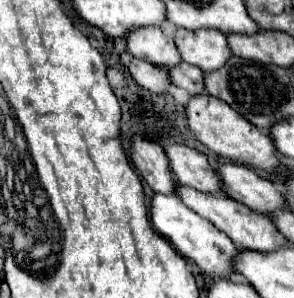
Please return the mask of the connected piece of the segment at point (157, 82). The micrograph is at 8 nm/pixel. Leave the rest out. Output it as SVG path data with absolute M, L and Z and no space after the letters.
M122 52L122 64L124 64L124 68L132 74L132 78L134 78L140 86L144 86L146 90L150 90L150 92L154 92L154 94L164 94L164 92L168 92L168 86L170 86L172 82L168 80L166 70L160 70L158 66L148 64L148 62L144 62L144 60L138 60L138 58L134 58L134 56L128 54L128 52Z

